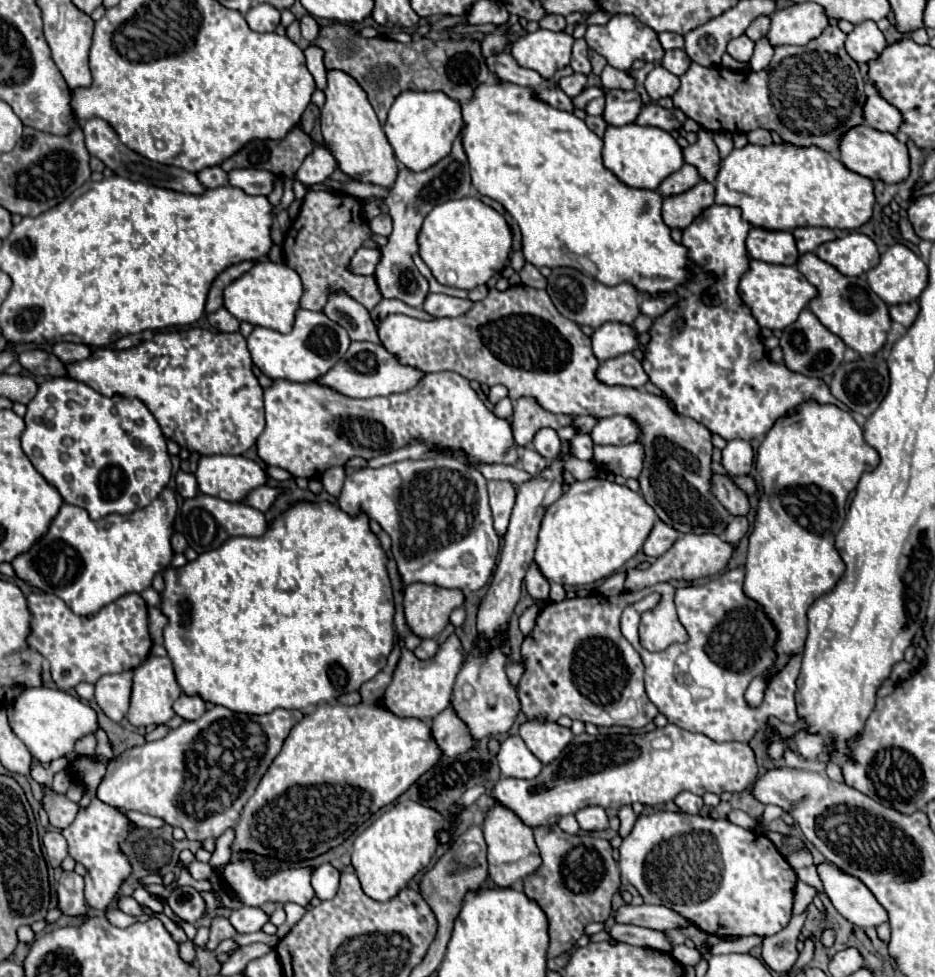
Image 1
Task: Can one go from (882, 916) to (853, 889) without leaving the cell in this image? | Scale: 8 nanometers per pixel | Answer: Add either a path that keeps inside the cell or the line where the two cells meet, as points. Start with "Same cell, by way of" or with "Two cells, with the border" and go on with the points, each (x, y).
Same cell, by way of (867, 903)

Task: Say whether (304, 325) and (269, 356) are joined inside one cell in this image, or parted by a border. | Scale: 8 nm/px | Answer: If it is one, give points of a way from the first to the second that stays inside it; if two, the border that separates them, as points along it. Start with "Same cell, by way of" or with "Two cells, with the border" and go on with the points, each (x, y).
Same cell, by way of (289, 341)

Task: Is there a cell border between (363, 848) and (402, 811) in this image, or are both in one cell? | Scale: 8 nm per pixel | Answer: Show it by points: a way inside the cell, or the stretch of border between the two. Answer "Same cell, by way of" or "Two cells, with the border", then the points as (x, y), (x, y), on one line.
Same cell, by way of (365, 850), (371, 841), (396, 838)

